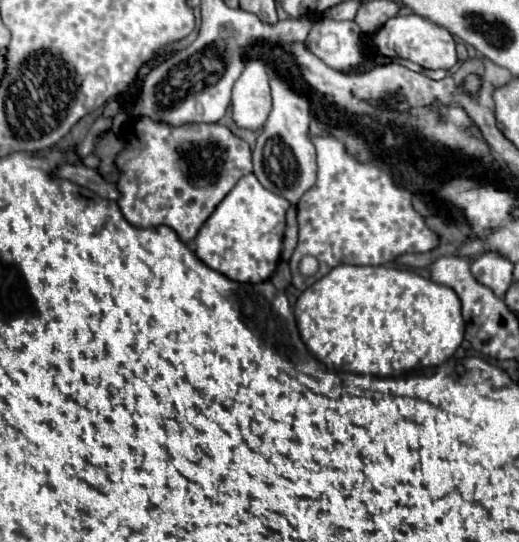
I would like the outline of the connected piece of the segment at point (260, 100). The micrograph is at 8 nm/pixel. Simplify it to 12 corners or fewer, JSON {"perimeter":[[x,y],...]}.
{"perimeter":[[250,60],[232,88],[232,118],[260,130],[270,108],[264,62]]}

